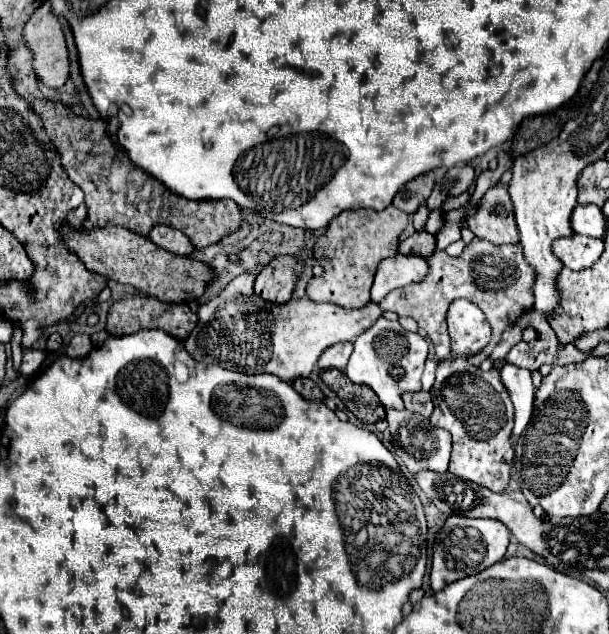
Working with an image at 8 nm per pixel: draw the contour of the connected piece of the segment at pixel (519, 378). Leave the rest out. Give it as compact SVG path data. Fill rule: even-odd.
M503 365L501 369L501 381L513 401L515 407L515 427L513 427L513 439L519 437L519 433L527 427L533 411L533 397L535 387L531 383L531 371L515 367L515 365Z

